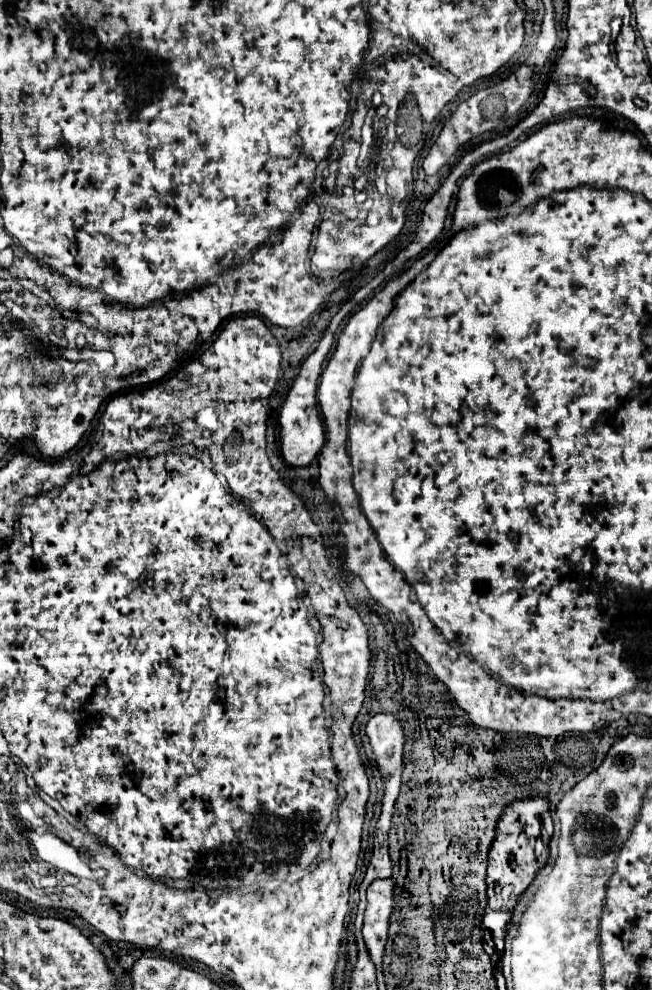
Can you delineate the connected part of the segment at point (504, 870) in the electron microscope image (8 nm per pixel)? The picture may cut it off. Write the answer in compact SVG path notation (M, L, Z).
M542 795L532 799L514 801L508 805L498 821L496 839L488 853L488 907L484 915L484 937L506 937L508 925L514 913L516 903L534 881L536 873L548 863L548 845L546 837L552 835L552 819L548 801Z

